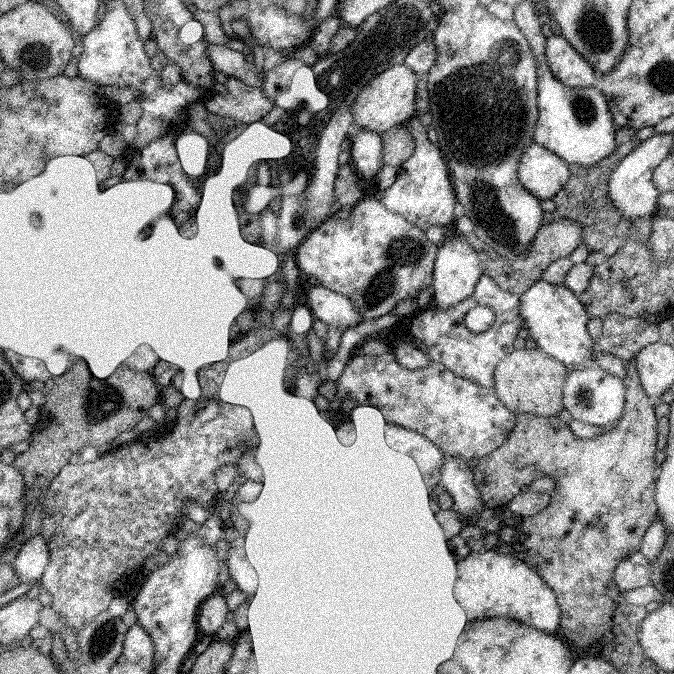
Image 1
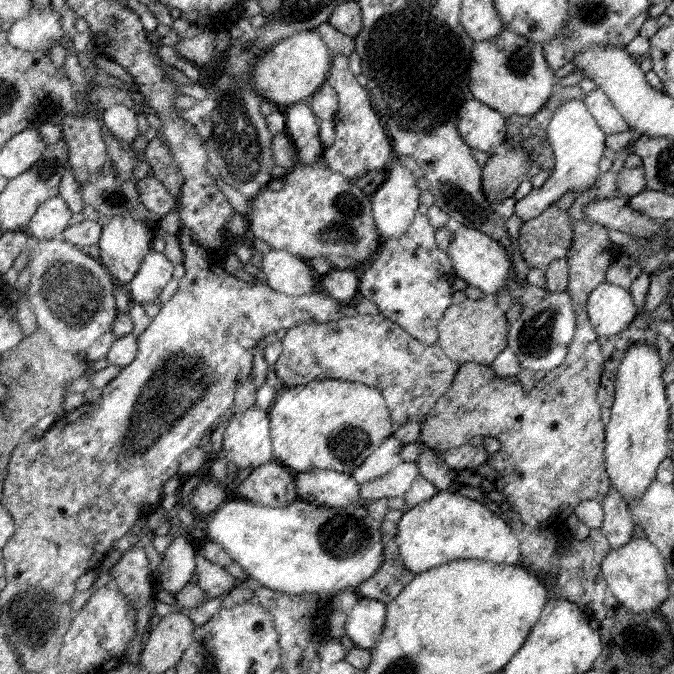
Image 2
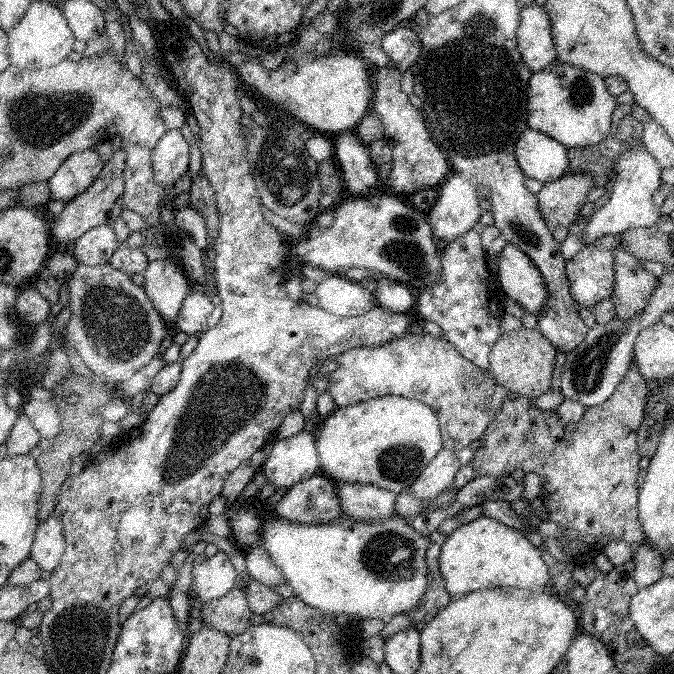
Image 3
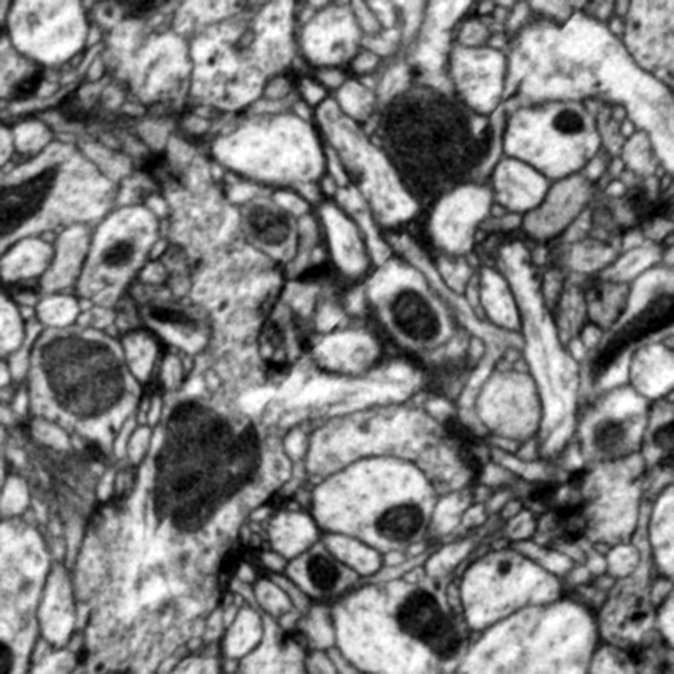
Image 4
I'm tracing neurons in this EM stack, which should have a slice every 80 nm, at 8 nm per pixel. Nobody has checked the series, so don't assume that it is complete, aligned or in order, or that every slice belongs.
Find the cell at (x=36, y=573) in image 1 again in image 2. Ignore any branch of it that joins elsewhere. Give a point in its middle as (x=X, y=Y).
(x=0, y=528)

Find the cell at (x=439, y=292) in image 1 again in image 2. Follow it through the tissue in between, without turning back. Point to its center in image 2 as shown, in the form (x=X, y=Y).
(x=396, y=203)

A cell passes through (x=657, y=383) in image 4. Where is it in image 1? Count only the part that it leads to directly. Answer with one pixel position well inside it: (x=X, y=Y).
(x=659, y=366)

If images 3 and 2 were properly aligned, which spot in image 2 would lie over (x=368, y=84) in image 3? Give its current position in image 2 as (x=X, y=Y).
(x=318, y=60)

